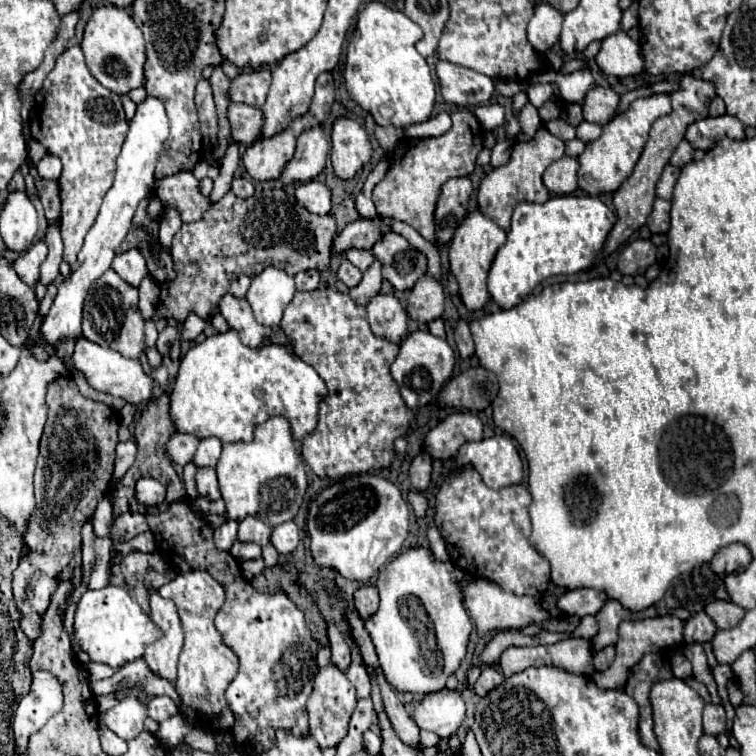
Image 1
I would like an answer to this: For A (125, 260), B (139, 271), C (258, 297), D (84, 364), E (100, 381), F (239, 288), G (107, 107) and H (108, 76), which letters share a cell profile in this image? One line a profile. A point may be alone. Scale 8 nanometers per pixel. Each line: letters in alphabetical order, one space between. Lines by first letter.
A B
C
D E
F
G
H

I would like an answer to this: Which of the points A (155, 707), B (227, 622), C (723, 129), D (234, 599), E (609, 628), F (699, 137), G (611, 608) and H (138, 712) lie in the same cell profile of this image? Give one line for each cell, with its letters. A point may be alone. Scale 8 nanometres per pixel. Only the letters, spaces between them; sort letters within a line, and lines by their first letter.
A
B D
C F
E G
H

